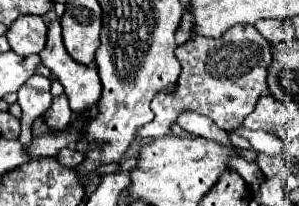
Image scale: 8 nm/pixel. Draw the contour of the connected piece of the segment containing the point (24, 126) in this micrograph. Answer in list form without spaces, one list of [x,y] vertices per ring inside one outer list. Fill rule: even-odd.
[[[34,76],[30,78],[30,82],[26,82],[20,90],[18,90],[18,104],[22,108],[21,133],[19,141],[23,146],[28,147],[32,141],[32,132],[30,132],[30,124],[42,116],[48,106],[52,102],[52,94],[50,94],[50,80],[44,76]]]

